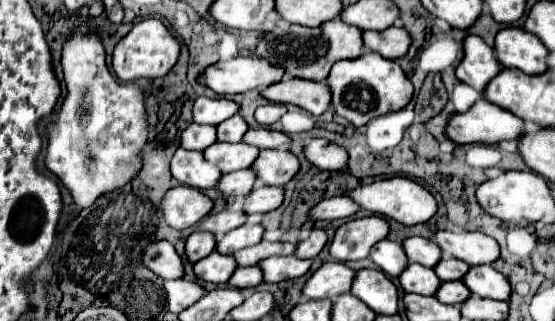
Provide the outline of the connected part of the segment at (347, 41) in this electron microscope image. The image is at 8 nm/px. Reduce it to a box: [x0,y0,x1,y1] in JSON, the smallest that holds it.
[249,18,361,82]

